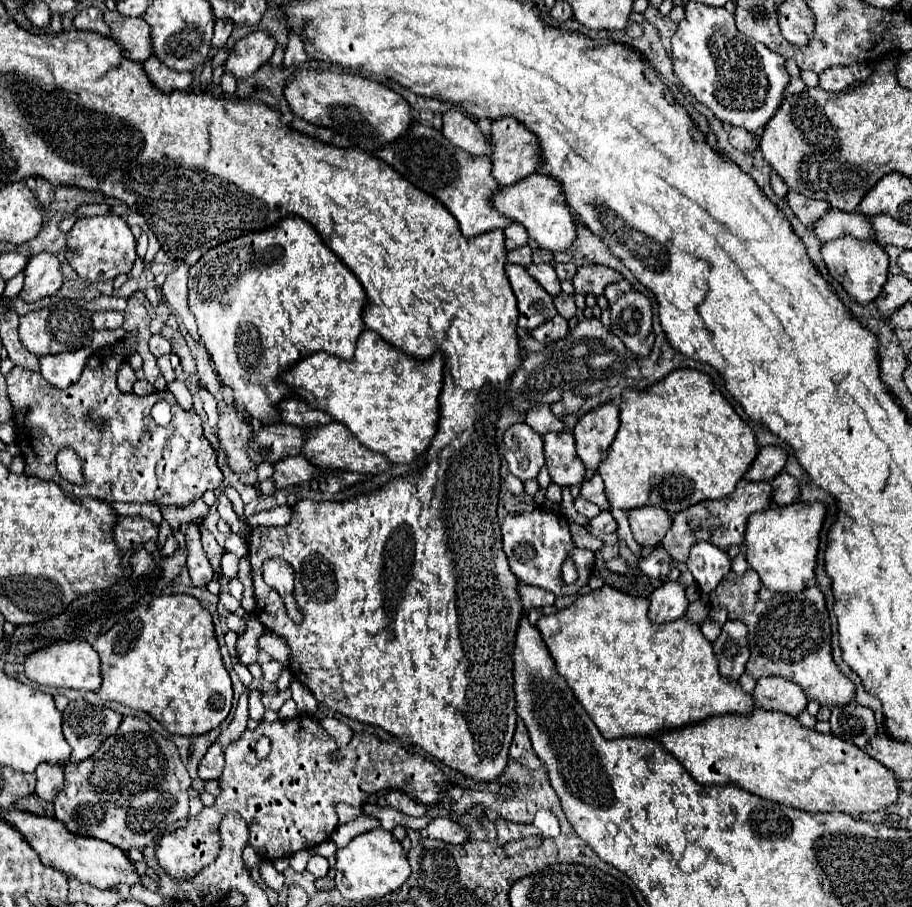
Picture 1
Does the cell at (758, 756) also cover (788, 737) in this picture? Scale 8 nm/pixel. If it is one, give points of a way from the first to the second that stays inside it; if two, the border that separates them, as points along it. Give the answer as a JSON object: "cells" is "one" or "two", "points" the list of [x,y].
{"cells":"one","points":[[776,742]]}

